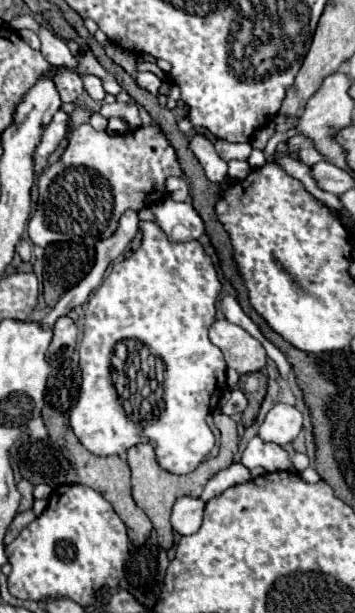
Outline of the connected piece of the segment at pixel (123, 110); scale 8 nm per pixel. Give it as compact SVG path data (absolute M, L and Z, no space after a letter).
M120 102L120 104L104 104L100 108L100 114L104 118L116 116L128 122L130 128L140 128L142 120L140 120L140 112L138 112L138 104L136 102Z

